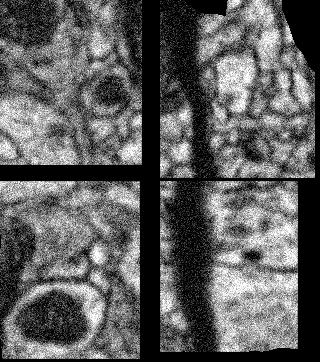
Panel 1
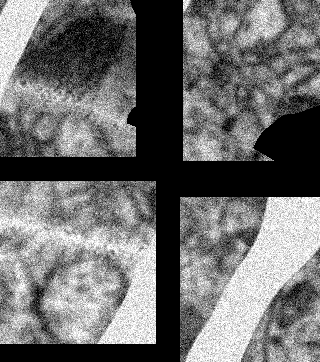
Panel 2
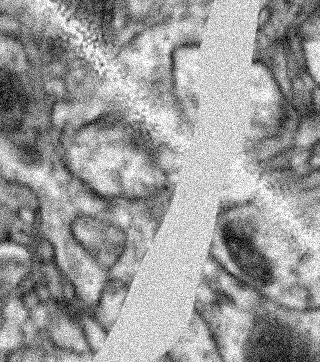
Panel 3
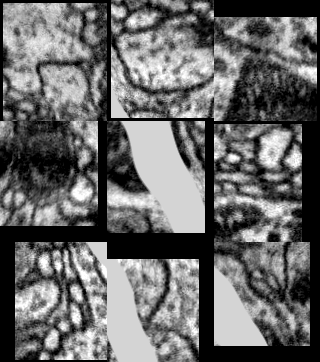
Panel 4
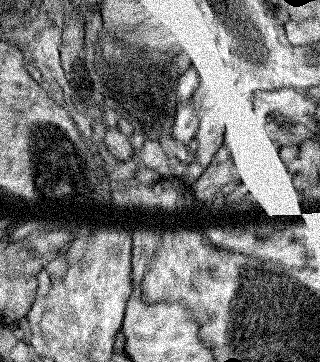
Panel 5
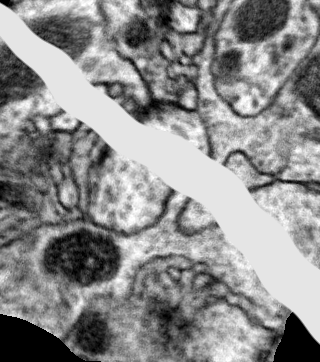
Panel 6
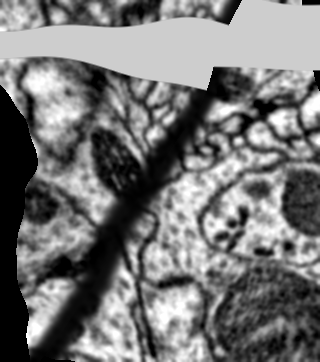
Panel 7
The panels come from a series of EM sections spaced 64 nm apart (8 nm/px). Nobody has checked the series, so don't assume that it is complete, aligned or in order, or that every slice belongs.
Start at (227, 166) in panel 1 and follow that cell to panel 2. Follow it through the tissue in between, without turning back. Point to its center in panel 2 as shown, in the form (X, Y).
(206, 68)

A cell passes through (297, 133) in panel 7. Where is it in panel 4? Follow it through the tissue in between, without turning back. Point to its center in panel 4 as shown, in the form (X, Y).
(295, 160)

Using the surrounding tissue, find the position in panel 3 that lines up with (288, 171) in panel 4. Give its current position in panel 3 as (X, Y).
(308, 170)

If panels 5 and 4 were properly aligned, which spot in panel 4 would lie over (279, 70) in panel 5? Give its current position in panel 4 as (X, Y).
(68, 40)

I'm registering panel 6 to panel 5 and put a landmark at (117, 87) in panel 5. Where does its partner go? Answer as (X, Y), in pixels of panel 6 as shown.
(27, 166)

